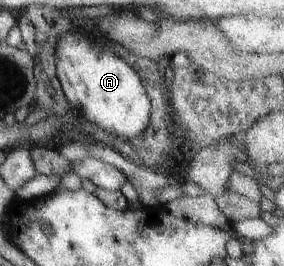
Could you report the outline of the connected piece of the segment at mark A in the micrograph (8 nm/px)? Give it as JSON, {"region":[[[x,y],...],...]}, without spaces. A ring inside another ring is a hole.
{"region":[[[65,32],[55,44],[55,72],[67,102],[89,122],[125,140],[135,138],[149,120],[149,97],[135,70],[83,32]]]}

